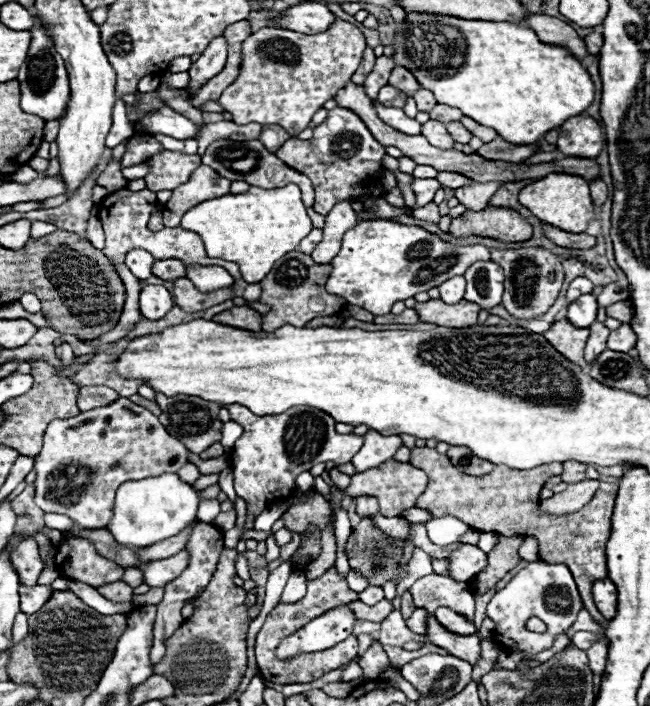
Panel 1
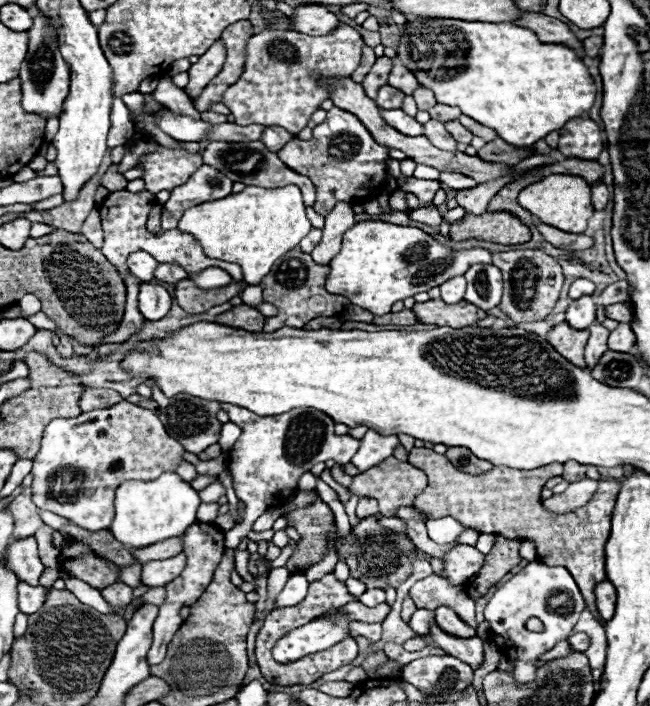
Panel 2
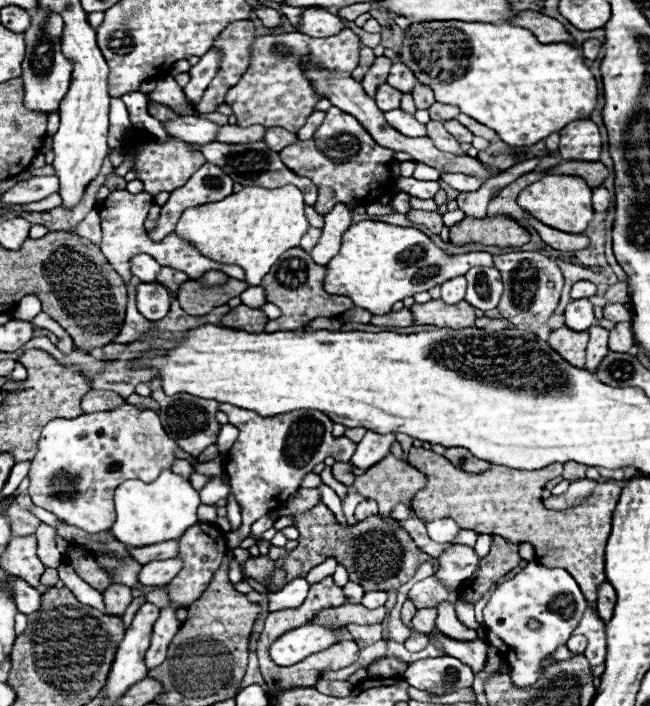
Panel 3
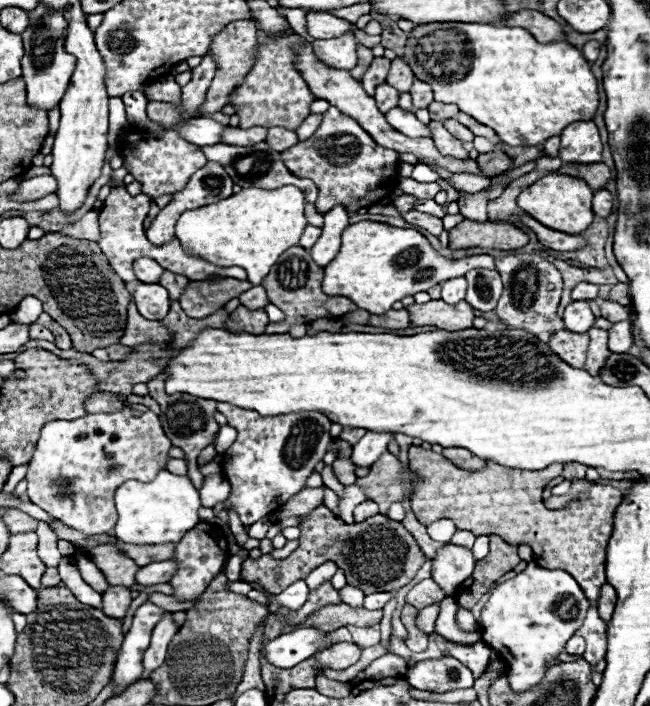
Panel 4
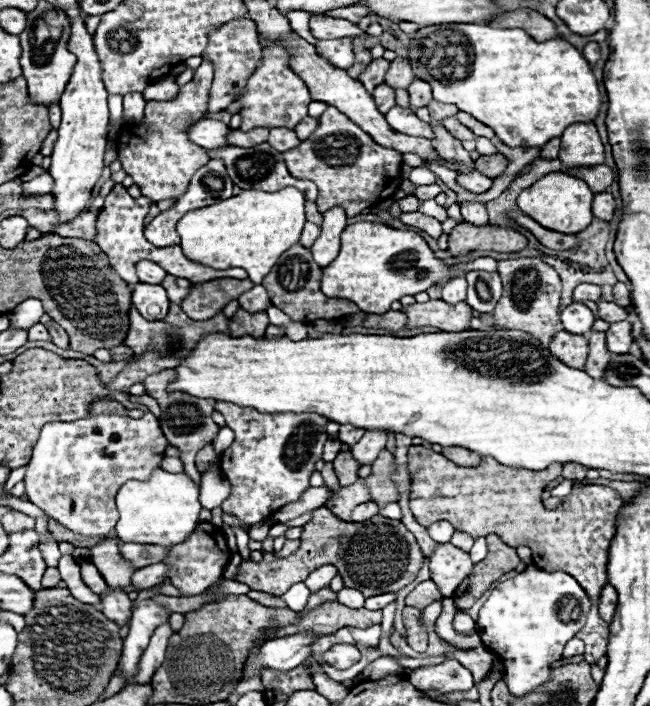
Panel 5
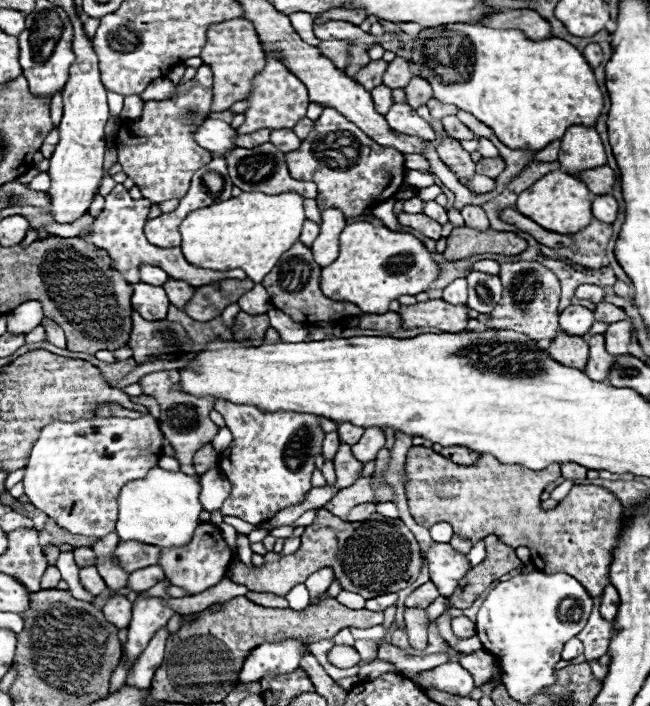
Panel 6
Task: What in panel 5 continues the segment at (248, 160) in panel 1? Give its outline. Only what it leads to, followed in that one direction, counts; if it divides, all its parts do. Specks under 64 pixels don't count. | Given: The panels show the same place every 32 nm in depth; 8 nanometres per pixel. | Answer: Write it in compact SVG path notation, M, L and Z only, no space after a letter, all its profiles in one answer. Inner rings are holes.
M258 144L258 146L252 146L252 148L240 148L240 146L224 146L224 148L214 148L214 150L208 150L208 156L212 160L224 160L224 166L228 170L228 176L232 178L232 182L236 186L240 186L242 190L246 188L258 188L258 190L266 190L266 192L276 192L276 190L282 190L286 186L294 186L298 188L306 200L314 202L316 196L318 196L318 190L316 190L316 184L312 180L296 180L294 176L290 176L286 164L284 164L284 158L280 152L276 152L274 148L270 148L270 144Z

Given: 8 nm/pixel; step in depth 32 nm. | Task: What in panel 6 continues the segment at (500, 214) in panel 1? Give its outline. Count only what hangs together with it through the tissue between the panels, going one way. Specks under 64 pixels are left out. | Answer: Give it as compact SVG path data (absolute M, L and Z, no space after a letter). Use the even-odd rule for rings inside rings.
M470 226L454 228L448 236L448 248L444 252L446 260L460 260L472 254L520 254L526 250L526 240L514 232L500 232L500 230L472 230Z

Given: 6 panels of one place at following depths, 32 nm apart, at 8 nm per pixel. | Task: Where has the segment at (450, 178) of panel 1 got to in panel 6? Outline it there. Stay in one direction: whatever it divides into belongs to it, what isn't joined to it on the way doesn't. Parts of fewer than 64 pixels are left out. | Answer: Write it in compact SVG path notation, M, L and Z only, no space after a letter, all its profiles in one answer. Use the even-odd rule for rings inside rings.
M474 174L470 180L468 180L468 188L476 194L484 194L484 192L490 192L494 190L494 180L488 178L488 176L482 176L482 174Z

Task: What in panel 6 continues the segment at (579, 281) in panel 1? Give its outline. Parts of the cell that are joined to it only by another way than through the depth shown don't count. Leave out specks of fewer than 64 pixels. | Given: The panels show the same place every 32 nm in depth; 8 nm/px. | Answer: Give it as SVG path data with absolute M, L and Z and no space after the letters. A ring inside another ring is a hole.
M580 284L576 288L576 298L580 300L590 300L594 304L598 304L600 300L604 300L604 288L602 286L596 286L596 284Z

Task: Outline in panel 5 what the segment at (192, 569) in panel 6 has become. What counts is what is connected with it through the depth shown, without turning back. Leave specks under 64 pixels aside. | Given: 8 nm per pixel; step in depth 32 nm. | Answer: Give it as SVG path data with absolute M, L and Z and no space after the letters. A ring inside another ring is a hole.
M200 522L196 530L182 544L172 546L164 562L170 564L170 584L174 584L180 590L180 596L188 598L206 592L222 576L228 560L230 560L230 550L222 530L210 522Z

